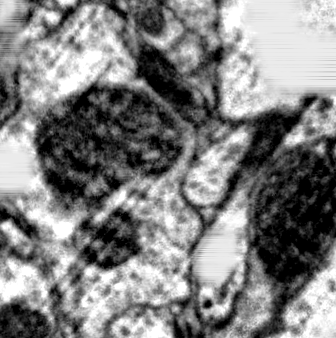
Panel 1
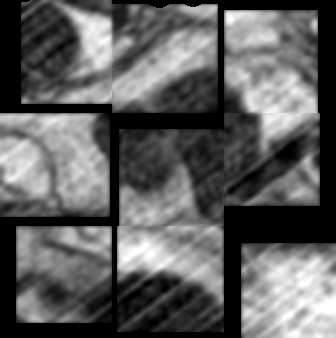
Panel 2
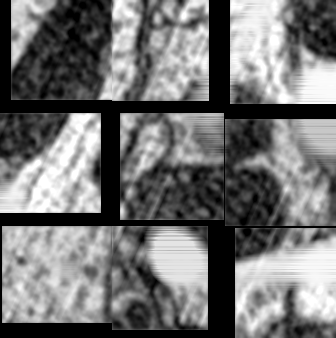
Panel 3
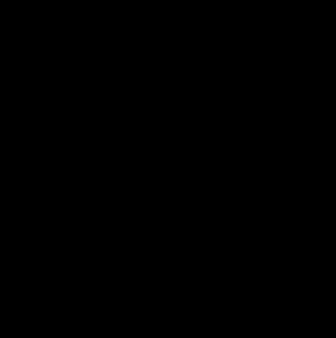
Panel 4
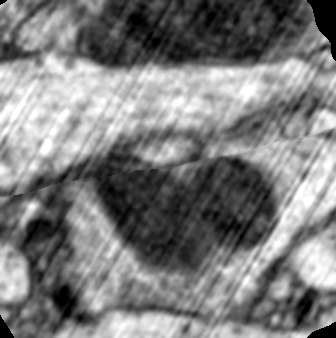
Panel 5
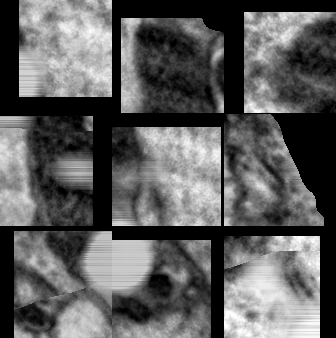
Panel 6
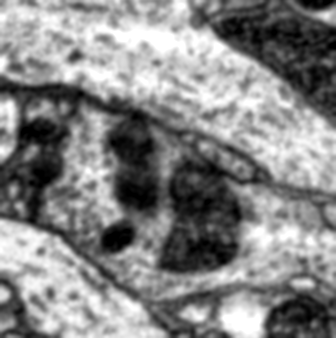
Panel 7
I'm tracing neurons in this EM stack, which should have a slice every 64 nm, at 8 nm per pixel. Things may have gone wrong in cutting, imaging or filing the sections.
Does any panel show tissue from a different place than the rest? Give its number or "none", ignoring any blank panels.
none

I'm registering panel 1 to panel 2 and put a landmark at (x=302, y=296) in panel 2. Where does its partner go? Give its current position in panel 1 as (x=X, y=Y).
(x=256, y=84)

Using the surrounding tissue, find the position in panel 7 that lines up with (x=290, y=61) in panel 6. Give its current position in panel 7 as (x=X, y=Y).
(x=123, y=211)

